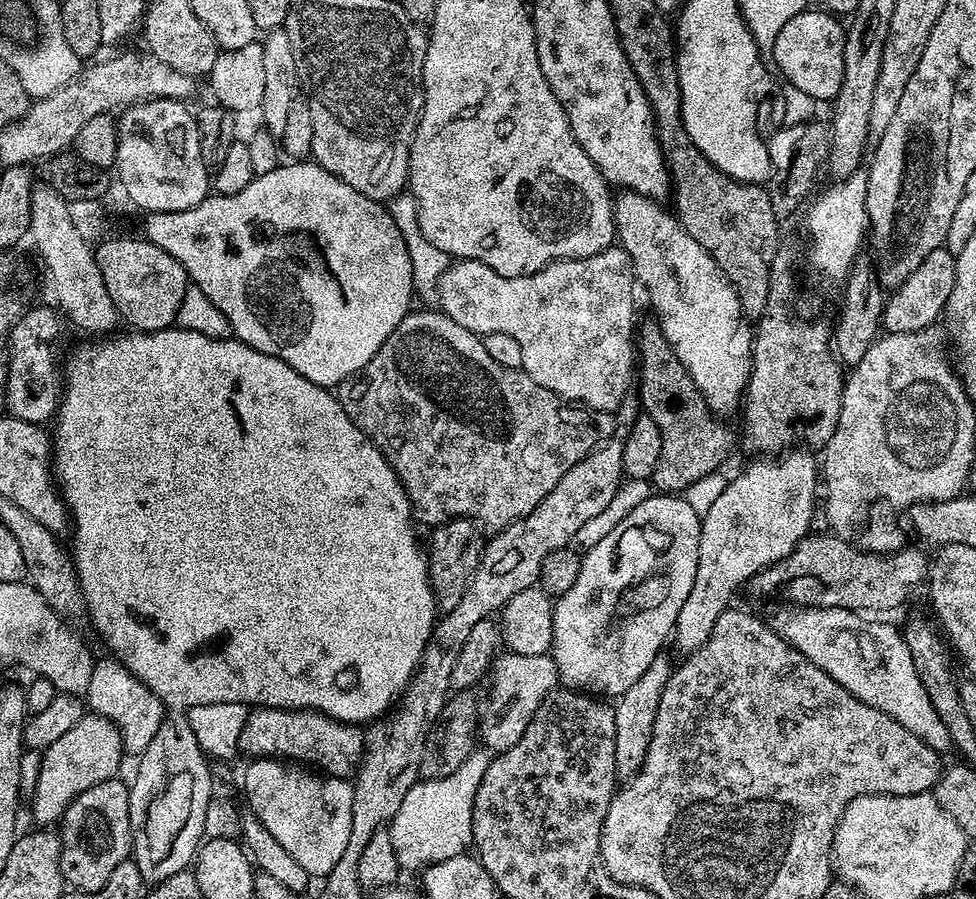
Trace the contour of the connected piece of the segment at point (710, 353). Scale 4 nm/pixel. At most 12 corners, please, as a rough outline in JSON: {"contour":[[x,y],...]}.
{"contour":[[627,190],[619,247],[710,410],[741,407],[754,328],[718,262]]}

